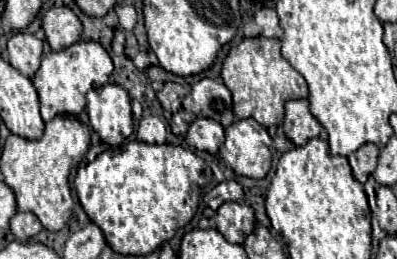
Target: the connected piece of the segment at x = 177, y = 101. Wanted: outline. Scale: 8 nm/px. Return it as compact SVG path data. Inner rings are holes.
M165 83L163 89L157 93L157 99L165 111L173 114L181 109L182 100L188 92L188 86L178 83Z

